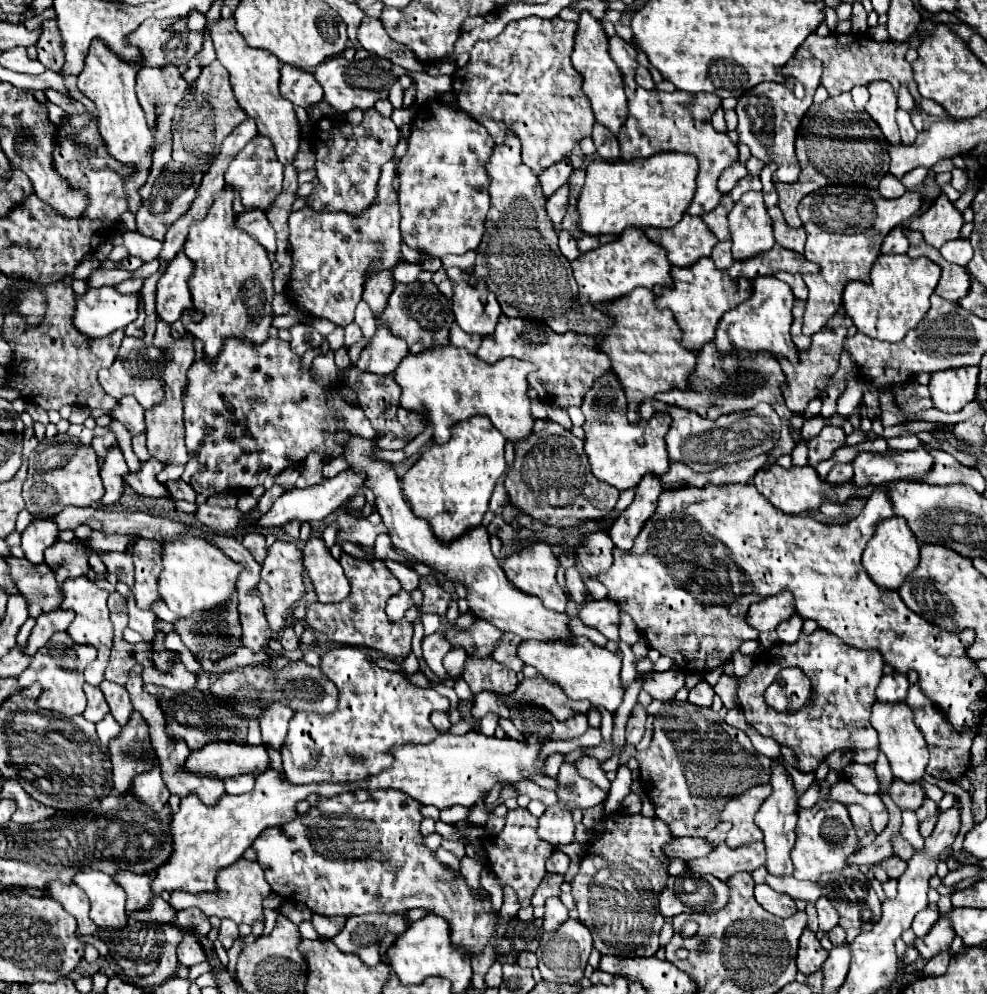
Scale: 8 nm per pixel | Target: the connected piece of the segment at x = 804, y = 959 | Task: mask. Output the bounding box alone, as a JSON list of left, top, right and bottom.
[796,928,828,974]

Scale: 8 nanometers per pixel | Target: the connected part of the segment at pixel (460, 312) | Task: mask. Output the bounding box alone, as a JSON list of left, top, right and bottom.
[452,278,502,336]

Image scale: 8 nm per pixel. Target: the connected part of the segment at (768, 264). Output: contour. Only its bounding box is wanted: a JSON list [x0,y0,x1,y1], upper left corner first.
[740,244,818,280]

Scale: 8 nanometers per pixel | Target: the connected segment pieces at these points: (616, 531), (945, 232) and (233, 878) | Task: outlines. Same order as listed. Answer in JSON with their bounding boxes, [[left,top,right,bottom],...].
[[610,472,662,552],[908,194,964,248],[170,858,272,924]]

